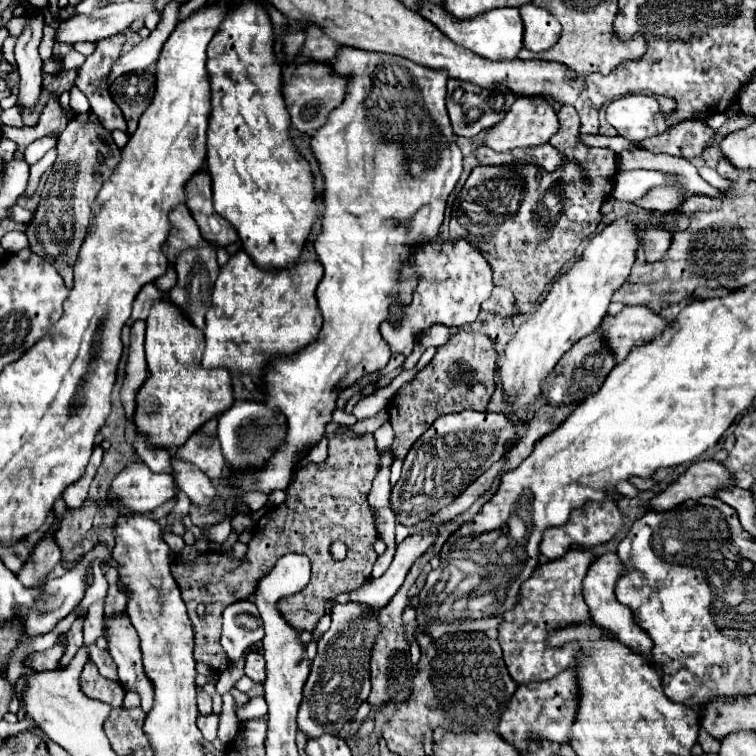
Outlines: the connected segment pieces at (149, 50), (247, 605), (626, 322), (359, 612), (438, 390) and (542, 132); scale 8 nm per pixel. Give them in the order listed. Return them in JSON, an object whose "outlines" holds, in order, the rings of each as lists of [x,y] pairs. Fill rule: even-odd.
{"outlines":[[[[168,2],[168,6],[164,6],[164,14],[160,14],[160,22],[150,32],[150,36],[144,38],[138,46],[134,46],[128,54],[124,54],[116,60],[116,64],[112,66],[112,72],[110,72],[110,82],[114,82],[122,74],[128,74],[134,70],[144,70],[156,62],[162,44],[172,34],[174,26],[178,24],[180,10],[182,10],[182,6],[178,2]]],[[[240,600],[228,606],[222,614],[222,646],[230,660],[242,658],[250,644],[258,644],[264,638],[264,626],[260,622],[260,612],[252,600]]],[[[626,306],[618,316],[606,316],[602,322],[602,332],[610,338],[610,348],[620,364],[626,354],[640,344],[652,342],[660,336],[674,320],[662,318],[648,306]]],[[[360,602],[336,604],[332,608],[332,626],[318,640],[318,652],[312,660],[310,676],[304,684],[302,702],[298,708],[298,730],[306,738],[316,738],[322,734],[336,736],[348,720],[356,714],[360,704],[370,694],[370,678],[368,678],[368,662],[370,652],[376,642],[376,634],[380,632],[380,622],[374,610],[368,606],[360,606]],[[338,638],[346,640],[342,650],[334,650],[334,642]]],[[[460,330],[444,346],[438,348],[432,362],[416,374],[416,378],[404,384],[388,404],[390,424],[396,432],[392,452],[398,458],[408,454],[408,448],[432,426],[440,416],[462,410],[486,410],[496,388],[496,344],[478,332]]],[[[516,98],[516,102],[512,104],[512,108],[504,116],[504,120],[500,120],[496,126],[492,126],[492,130],[486,132],[484,146],[492,148],[496,152],[508,152],[514,148],[532,148],[532,146],[546,144],[550,140],[550,136],[554,136],[556,132],[558,132],[558,118],[556,118],[556,112],[548,100],[544,100],[544,98]]]]}

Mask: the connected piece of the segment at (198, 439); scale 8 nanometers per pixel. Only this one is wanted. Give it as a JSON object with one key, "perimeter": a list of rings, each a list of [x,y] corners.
{"perimeter":[[[216,418],[208,420],[200,430],[196,430],[192,438],[178,448],[176,458],[198,466],[210,480],[218,480],[226,462],[216,438]]]}

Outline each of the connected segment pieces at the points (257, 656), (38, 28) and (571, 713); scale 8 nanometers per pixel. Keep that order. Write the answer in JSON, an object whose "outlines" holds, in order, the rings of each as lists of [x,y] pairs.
{"outlines":[[[[250,652],[246,654],[246,668],[244,668],[246,676],[250,676],[256,682],[264,682],[266,678],[266,666],[264,666],[264,656],[262,652]]],[[[36,6],[26,8],[26,14],[28,12],[36,12],[36,16],[26,24],[14,48],[16,66],[22,78],[16,104],[22,106],[24,110],[32,110],[38,104],[40,94],[42,94],[42,60],[38,54],[38,44],[42,38],[44,16]]],[[[572,664],[558,676],[546,680],[546,682],[532,682],[522,684],[514,692],[512,700],[506,706],[506,712],[502,714],[498,732],[500,736],[512,744],[520,754],[528,752],[530,748],[530,734],[542,736],[556,744],[570,744],[570,728],[576,722],[578,714],[578,702],[580,702],[580,686],[578,686],[578,672],[580,666]]]]}

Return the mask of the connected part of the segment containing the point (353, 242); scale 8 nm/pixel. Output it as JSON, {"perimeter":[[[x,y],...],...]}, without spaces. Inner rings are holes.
{"perimeter":[[[342,46],[340,54],[332,62],[338,74],[352,74],[352,84],[348,86],[344,102],[330,112],[328,122],[316,130],[312,136],[312,150],[316,160],[320,162],[320,170],[324,174],[324,218],[322,218],[322,234],[314,240],[314,248],[318,252],[318,260],[324,266],[324,278],[318,284],[316,296],[324,316],[324,326],[316,342],[300,350],[292,358],[276,358],[268,364],[268,374],[262,382],[266,390],[264,402],[268,406],[276,406],[286,414],[288,422],[288,438],[274,452],[266,470],[258,474],[236,474],[234,484],[244,490],[262,490],[274,492],[284,490],[292,482],[292,466],[296,464],[296,454],[304,446],[314,446],[324,434],[326,424],[336,408],[336,384],[344,388],[352,386],[360,376],[376,372],[384,368],[390,360],[390,348],[382,340],[378,328],[384,320],[388,320],[388,304],[398,296],[402,302],[412,298],[414,280],[400,280],[400,266],[408,258],[408,248],[438,236],[440,224],[444,220],[444,208],[450,192],[454,190],[460,174],[462,174],[462,152],[456,146],[454,132],[450,128],[450,118],[446,109],[447,72],[436,72],[424,66],[416,66],[410,60],[398,56],[386,56],[376,52],[364,52],[356,48]],[[386,66],[402,66],[412,74],[412,82],[418,86],[422,94],[422,108],[412,110],[408,104],[402,110],[402,94],[398,82],[394,88],[386,88]],[[420,112],[428,112],[432,124],[418,124],[424,120]]]}

